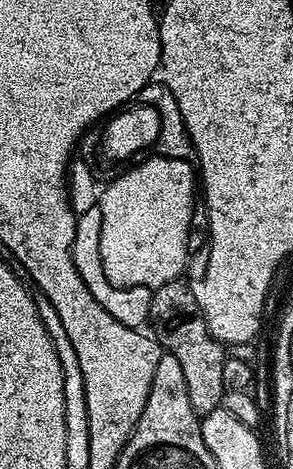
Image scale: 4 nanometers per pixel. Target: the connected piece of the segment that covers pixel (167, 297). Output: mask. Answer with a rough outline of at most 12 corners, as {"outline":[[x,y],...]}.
{"outline":[[182,282],[153,290],[150,331],[203,417],[226,390],[226,347]]}

